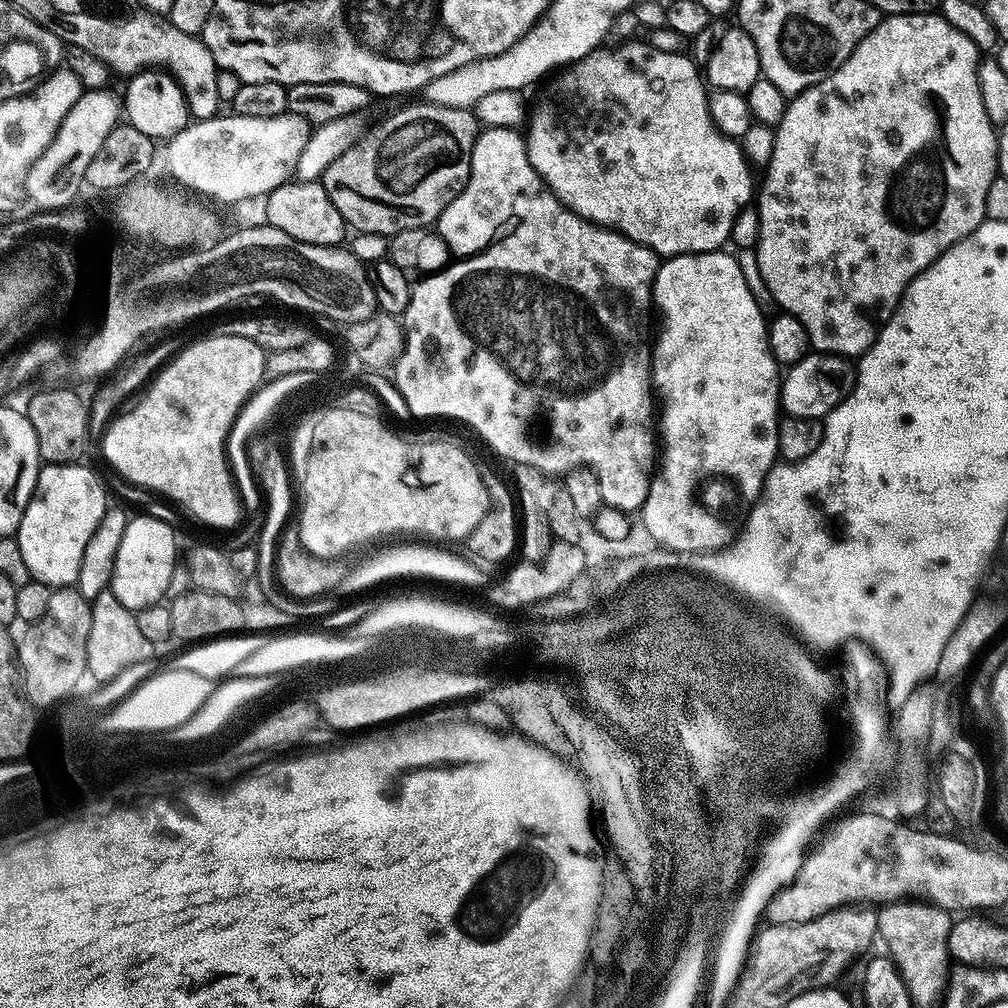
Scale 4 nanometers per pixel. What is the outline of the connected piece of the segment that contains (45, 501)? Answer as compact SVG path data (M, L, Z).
M84 462L44 464L34 494L22 514L22 522L14 533L32 579L53 590L75 585L86 542L90 542L90 534L98 530L98 522L102 522L102 514L109 507L110 500L104 493L103 482Z

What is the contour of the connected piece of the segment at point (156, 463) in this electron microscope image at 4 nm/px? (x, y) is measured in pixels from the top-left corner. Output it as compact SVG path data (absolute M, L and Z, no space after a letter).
M209 334L205 340L196 340L189 348L184 348L175 353L155 373L154 379L147 385L148 393L133 406L129 412L121 411L104 429L102 443L104 443L104 456L129 480L132 484L141 484L144 488L153 488L156 492L161 492L164 496L169 496L172 500L177 500L186 511L192 516L197 516L204 524L209 524L212 528L232 528L240 520L242 515L242 505L240 495L236 489L236 481L233 480L232 469L229 467L228 436L231 434L232 424L236 420L241 408L262 384L265 383L265 357L266 352L260 348L258 343L252 342L248 338L242 337L218 337L215 334Z

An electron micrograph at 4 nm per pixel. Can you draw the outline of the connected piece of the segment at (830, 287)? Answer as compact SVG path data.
M935 11L898 14L897 16L885 15L880 24L858 44L854 54L850 54L850 58L846 58L846 62L842 62L842 66L838 66L838 70L834 70L822 82L802 90L798 95L789 99L786 106L786 114L782 114L782 122L775 127L774 154L770 158L768 165L766 165L765 172L768 173L764 176L764 185L761 188L759 185L758 199L754 204L756 213L760 215L760 237L754 251L758 258L758 270L762 270L762 282L766 282L766 290L770 290L772 295L771 303L773 305L777 304L780 307L777 309L781 313L798 318L798 322L802 322L802 326L808 335L809 345L815 351L831 352L833 356L846 356L849 358L863 356L869 346L875 342L876 335L880 332L880 327L894 314L894 310L900 304L902 294L910 286L913 278L922 270L926 270L926 266L933 264L939 256L946 254L946 250L950 250L950 246L954 246L959 240L969 236L986 218L984 214L986 210L986 190L990 190L990 182L994 182L998 175L996 170L996 138L998 132L986 114L986 106L982 106L982 90L978 90L978 70L980 69L981 59L980 48L974 46L974 42L970 42L970 38L966 38L966 34L962 34L962 30L954 30L954 26L950 26L950 22L946 22L946 18Z

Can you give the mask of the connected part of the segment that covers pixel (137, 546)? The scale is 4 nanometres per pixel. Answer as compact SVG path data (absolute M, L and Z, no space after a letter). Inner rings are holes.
M133 515L118 546L110 590L114 598L122 602L122 606L138 613L165 599L171 575L177 565L175 530L156 516Z

